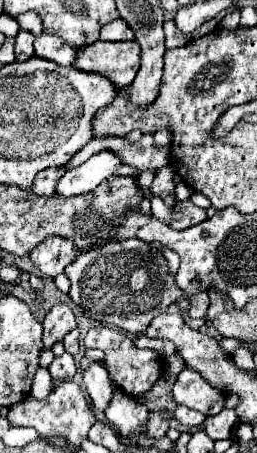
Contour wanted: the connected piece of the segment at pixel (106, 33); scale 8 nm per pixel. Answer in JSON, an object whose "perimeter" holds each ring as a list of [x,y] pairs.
{"perimeter":[[[116,19],[110,25],[102,27],[100,39],[102,41],[134,41],[134,31],[130,29],[130,25],[126,25],[126,21]]]}

